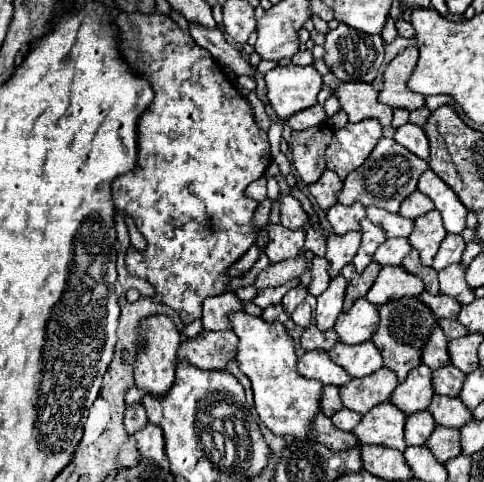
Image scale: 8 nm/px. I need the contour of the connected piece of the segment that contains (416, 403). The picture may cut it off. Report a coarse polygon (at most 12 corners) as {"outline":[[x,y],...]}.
{"outline":[[413,368],[389,402],[407,416],[433,398],[431,372]]}

